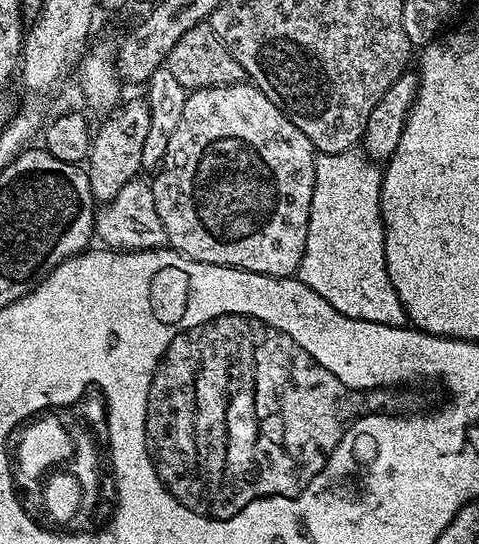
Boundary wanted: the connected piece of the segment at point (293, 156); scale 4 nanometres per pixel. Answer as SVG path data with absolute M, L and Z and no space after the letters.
M241 83L238 85L219 85L218 87L206 87L194 89L189 92L186 99L186 107L182 107L182 120L178 122L178 128L174 135L170 135L170 147L166 147L166 155L160 162L159 172L156 178L151 178L150 184L154 191L154 207L158 207L158 219L162 219L162 227L168 236L168 245L185 253L190 259L198 259L202 263L214 263L225 265L231 269L245 269L258 275L270 275L271 277L291 277L300 268L302 251L306 247L306 231L310 223L310 199L314 199L314 171L316 170L316 158L318 154L315 147L290 123L288 116L256 85Z

